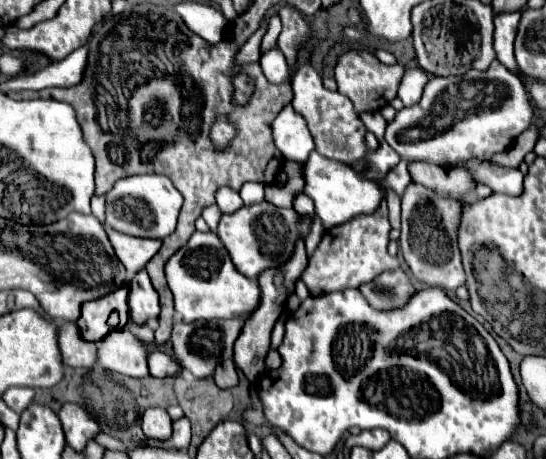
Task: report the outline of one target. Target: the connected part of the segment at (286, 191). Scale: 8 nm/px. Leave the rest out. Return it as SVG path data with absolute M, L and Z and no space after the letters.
M287 162L287 174L289 180L285 186L274 184L265 186L265 200L275 206L285 206L293 208L295 196L303 190L303 180L301 180L301 168L295 162Z

